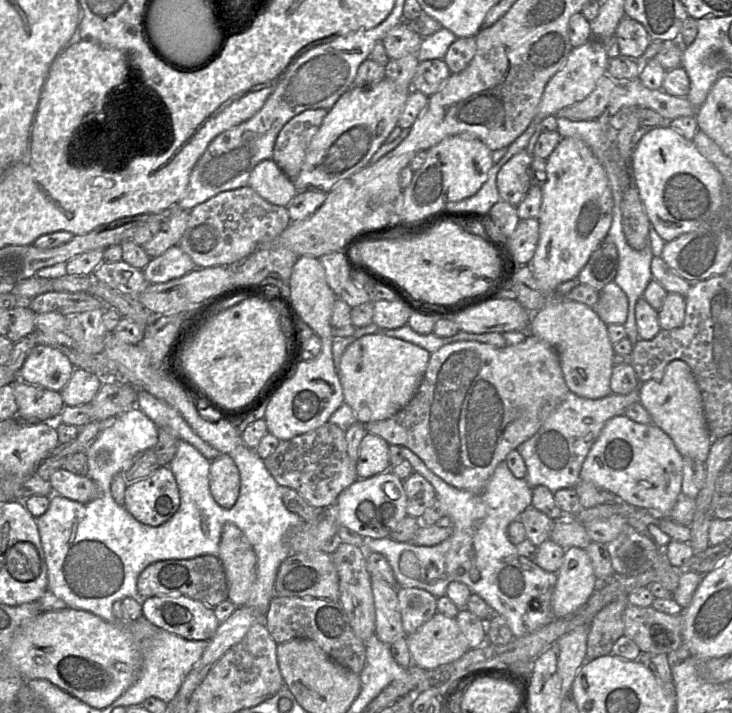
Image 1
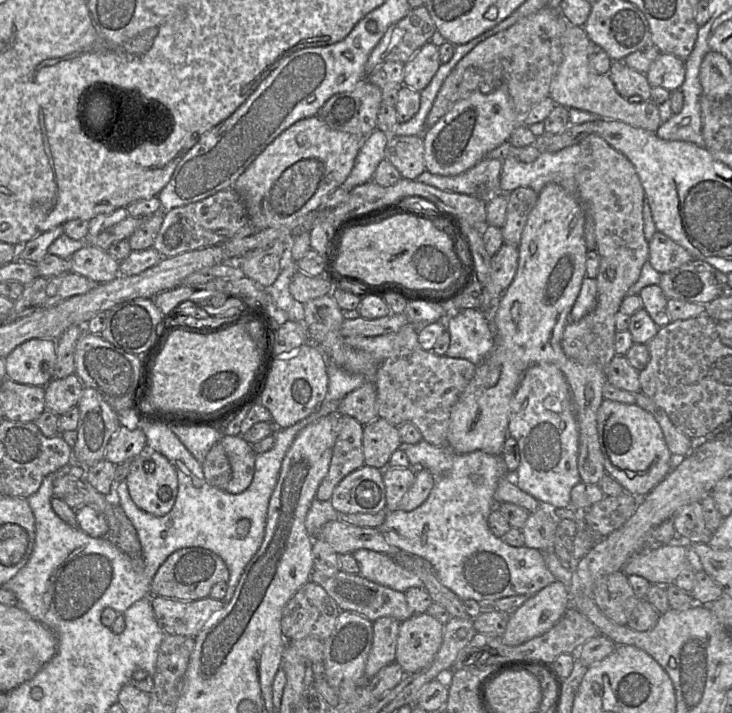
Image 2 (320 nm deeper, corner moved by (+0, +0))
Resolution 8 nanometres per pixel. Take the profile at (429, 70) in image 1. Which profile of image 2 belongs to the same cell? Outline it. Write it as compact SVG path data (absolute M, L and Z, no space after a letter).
M432 42L426 43L405 63L404 86L421 92L431 82L441 64L439 47Z

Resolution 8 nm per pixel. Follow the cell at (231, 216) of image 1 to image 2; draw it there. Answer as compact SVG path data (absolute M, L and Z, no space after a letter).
M228 188L201 201L164 212L164 220L152 245L163 257L211 247L232 238L248 222L246 208L237 192Z

